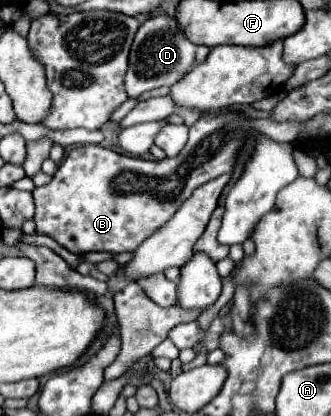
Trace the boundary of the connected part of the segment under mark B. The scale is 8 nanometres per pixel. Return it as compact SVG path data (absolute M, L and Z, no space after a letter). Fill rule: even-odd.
M231 108L201 116L189 128L189 140L185 148L175 158L165 158L165 160L143 160L135 156L125 156L101 144L87 144L87 146L77 146L69 150L63 164L59 164L59 170L55 172L53 180L33 190L37 234L51 236L73 254L79 254L79 252L85 254L93 250L119 254L125 250L135 250L147 236L151 236L159 226L163 226L177 212L177 208L191 196L191 192L197 186L225 172L233 172L237 156L245 146L245 140L249 138L249 134L253 132L251 120L253 118L249 118L245 112L231 110Z

